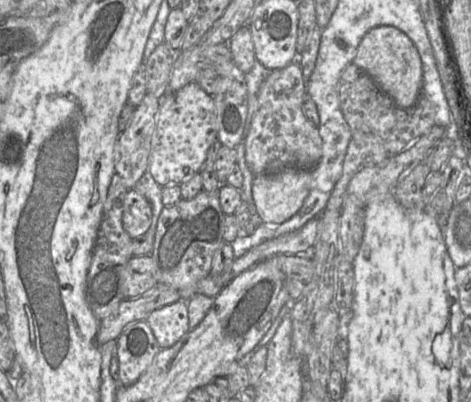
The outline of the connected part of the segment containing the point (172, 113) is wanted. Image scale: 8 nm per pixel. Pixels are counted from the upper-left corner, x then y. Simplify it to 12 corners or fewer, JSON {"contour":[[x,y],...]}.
{"contour":[[196,82],[160,98],[148,171],[161,187],[200,173],[217,140]]}

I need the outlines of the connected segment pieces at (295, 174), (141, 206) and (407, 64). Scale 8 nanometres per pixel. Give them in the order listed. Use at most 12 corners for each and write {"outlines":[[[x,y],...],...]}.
{"outlines":[[[312,169],[255,176],[262,223],[282,224],[308,196]],[[136,190],[123,206],[124,230],[134,239],[149,229],[152,210]],[[377,26],[352,63],[399,108],[422,92],[421,59],[399,29]]]}

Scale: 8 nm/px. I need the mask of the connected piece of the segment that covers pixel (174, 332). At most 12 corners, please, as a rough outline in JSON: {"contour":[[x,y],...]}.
{"contour":[[187,301],[152,311],[145,320],[160,349],[190,330]]}

